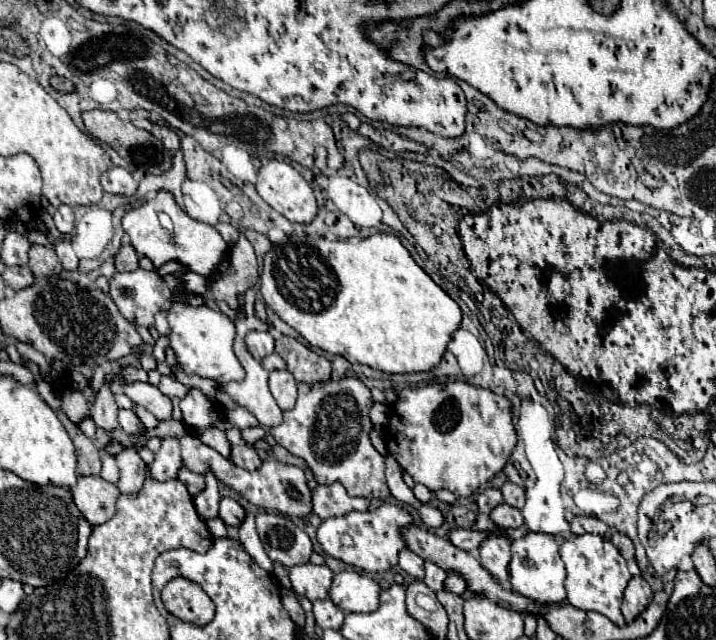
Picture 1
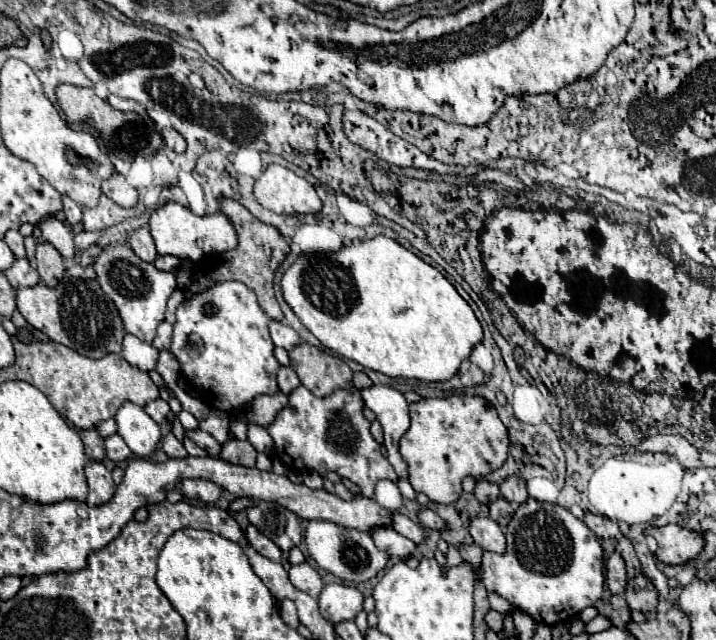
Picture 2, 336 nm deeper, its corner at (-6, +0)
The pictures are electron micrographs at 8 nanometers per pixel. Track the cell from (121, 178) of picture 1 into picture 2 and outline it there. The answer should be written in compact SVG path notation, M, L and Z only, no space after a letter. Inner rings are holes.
M114 173L110 179L106 179L106 181L102 183L102 193L104 193L108 199L112 199L116 205L124 207L124 209L134 207L136 201L138 201L136 189L130 187L120 173Z

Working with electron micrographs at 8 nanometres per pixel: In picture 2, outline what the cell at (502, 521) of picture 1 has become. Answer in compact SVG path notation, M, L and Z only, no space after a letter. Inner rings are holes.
M498 497L488 507L490 507L490 517L494 521L498 521L500 527L506 527L508 521L512 519L512 515L514 515L514 505L510 501L506 501L504 497Z

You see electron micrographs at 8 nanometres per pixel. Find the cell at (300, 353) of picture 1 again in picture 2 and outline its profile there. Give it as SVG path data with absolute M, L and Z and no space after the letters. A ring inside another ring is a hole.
M300 343L290 351L290 367L296 371L300 383L312 391L316 397L328 397L330 393L338 391L338 389L350 389L352 387L352 369L334 355L324 353L322 349L308 345L308 343Z

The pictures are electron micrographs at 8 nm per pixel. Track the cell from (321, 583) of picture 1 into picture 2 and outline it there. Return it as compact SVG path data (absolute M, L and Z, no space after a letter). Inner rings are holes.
M308 563L294 565L294 567L288 571L288 575L290 575L292 585L294 585L296 589L308 593L310 597L318 597L320 591L322 591L322 587L324 587L324 583L322 583L320 575L316 573L316 569L312 569Z

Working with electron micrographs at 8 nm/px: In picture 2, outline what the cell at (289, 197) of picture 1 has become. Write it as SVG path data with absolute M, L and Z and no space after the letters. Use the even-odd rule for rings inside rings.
M270 165L256 179L254 197L262 207L280 215L314 215L322 209L314 185L282 165Z

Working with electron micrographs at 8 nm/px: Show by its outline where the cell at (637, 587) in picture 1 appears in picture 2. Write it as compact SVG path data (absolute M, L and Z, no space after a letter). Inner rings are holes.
M638 575L630 579L624 597L632 611L642 611L642 613L654 611L658 603L658 591L646 575Z

